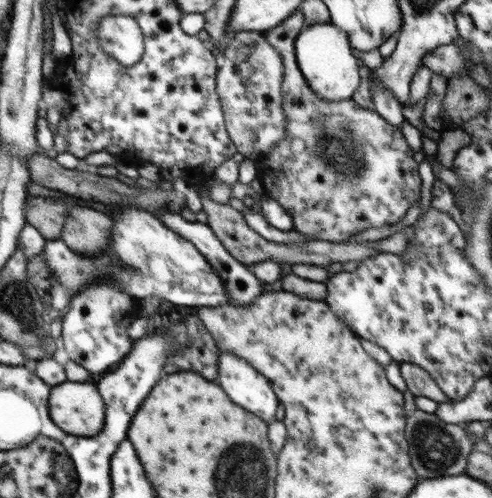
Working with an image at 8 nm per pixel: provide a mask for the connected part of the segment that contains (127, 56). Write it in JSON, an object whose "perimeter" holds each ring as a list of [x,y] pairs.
{"perimeter":[[[128,15],[104,17],[99,22],[97,39],[103,51],[122,66],[136,64],[145,49],[140,25]]]}

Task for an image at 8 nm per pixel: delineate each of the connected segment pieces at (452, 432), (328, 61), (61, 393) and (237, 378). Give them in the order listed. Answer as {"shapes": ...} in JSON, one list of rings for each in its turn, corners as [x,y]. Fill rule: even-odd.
{"shapes":[[[[406,389],[405,398],[405,438],[410,444],[411,465],[416,474],[424,478],[440,478],[464,473],[467,469],[468,455],[474,450],[466,430],[457,424],[448,424],[434,412],[420,410],[415,403],[415,396],[410,396]]],[[[332,23],[307,24],[295,38],[295,55],[298,68],[310,88],[328,102],[344,102],[352,99],[352,94],[360,84],[358,59],[352,54],[348,35]]],[[[90,380],[51,387],[48,405],[56,426],[73,436],[96,436],[104,426],[105,402]]],[[[221,352],[216,381],[228,398],[238,406],[265,422],[274,418],[279,404],[278,397],[270,382],[250,366],[250,362],[234,353]]]]}

